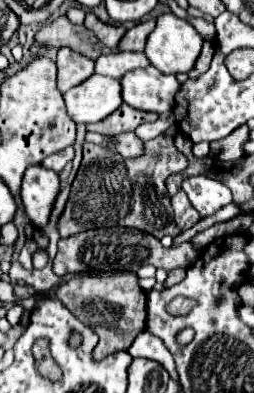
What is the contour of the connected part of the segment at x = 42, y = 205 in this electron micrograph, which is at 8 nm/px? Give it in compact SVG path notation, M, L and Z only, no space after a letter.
M30 166L22 178L22 202L26 216L34 226L42 226L48 222L52 202L60 192L60 178L54 170L44 166Z

